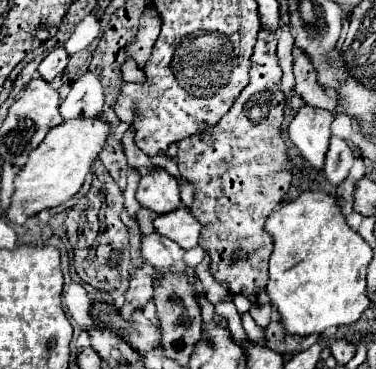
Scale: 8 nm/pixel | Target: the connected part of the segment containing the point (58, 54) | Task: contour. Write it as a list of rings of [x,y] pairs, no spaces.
[[[60,46],[60,48],[54,48],[40,64],[38,72],[40,76],[46,80],[46,82],[52,82],[56,76],[60,76],[64,72],[64,68],[68,66],[68,52]]]

